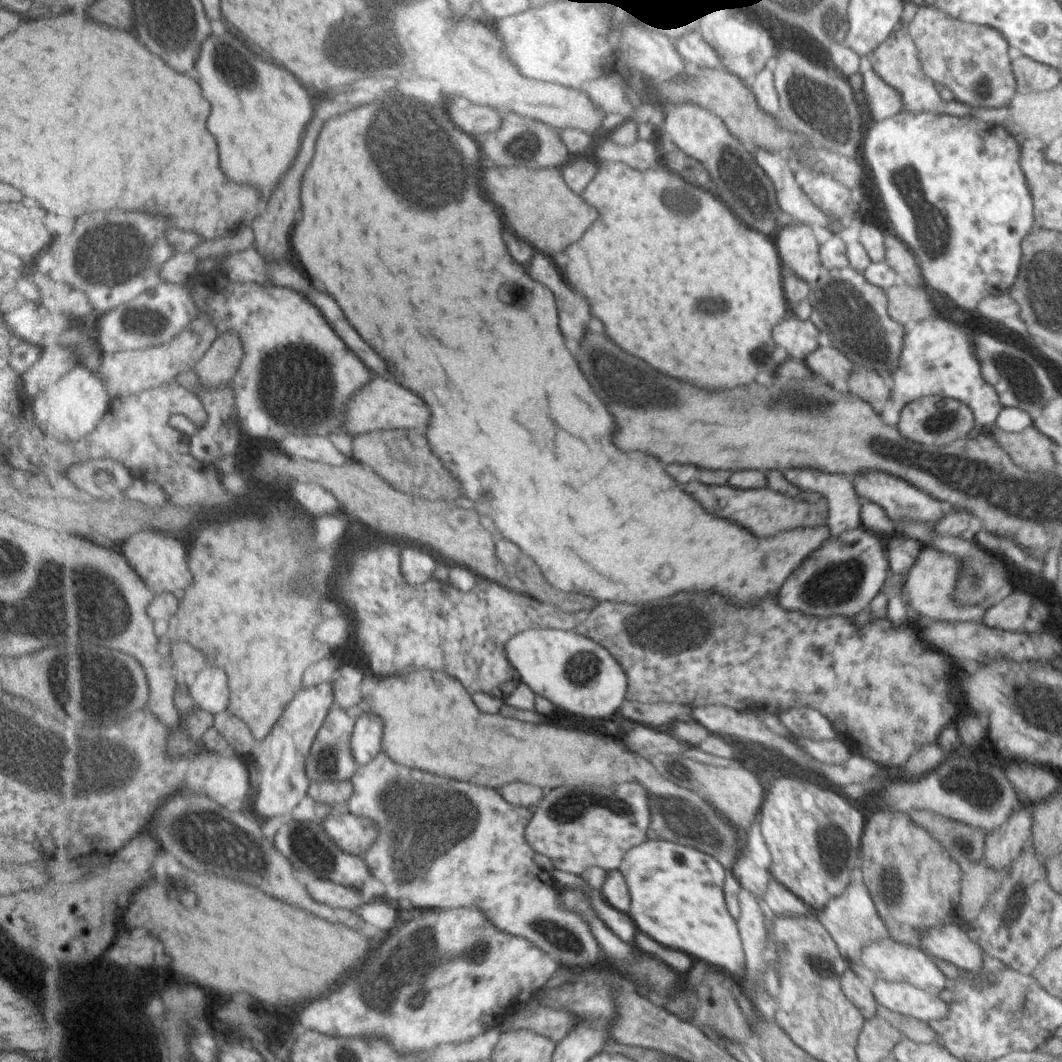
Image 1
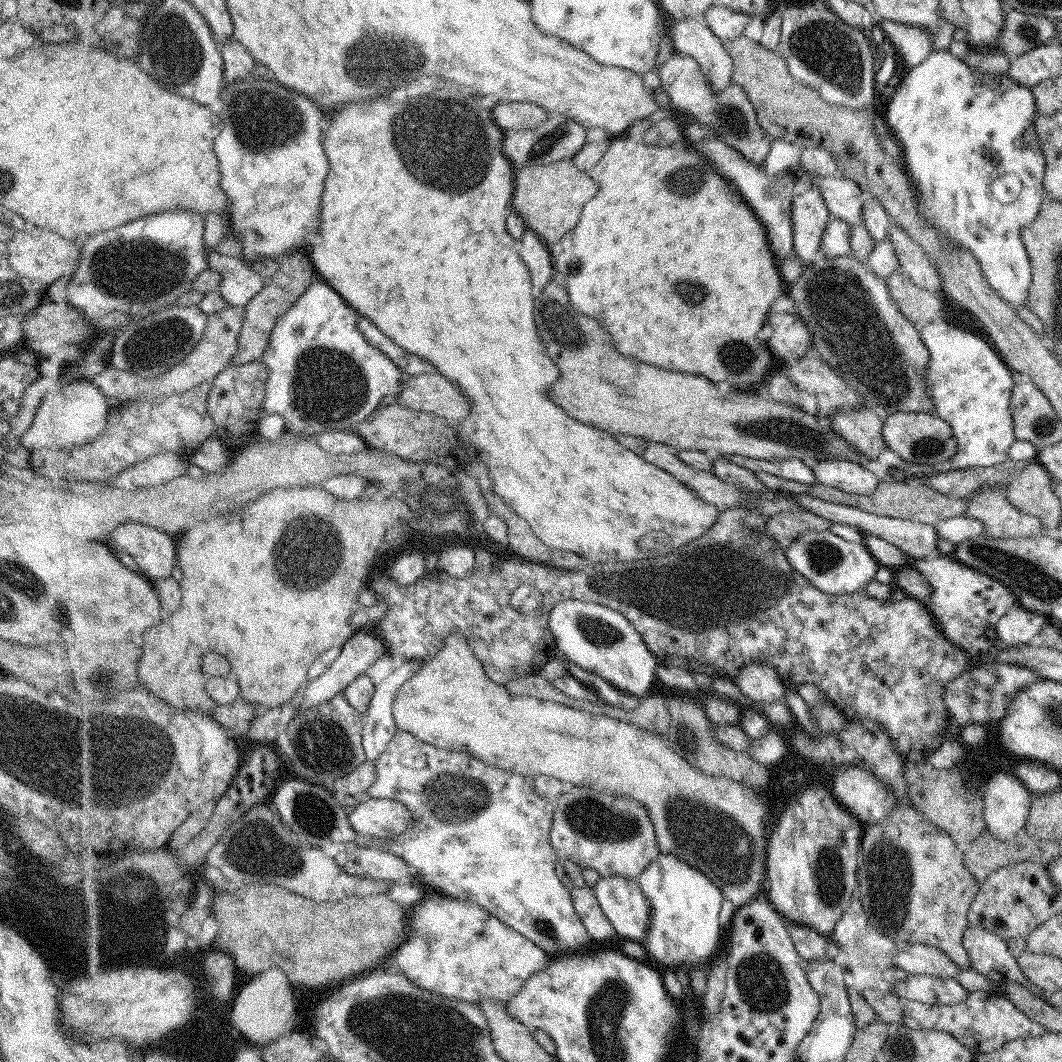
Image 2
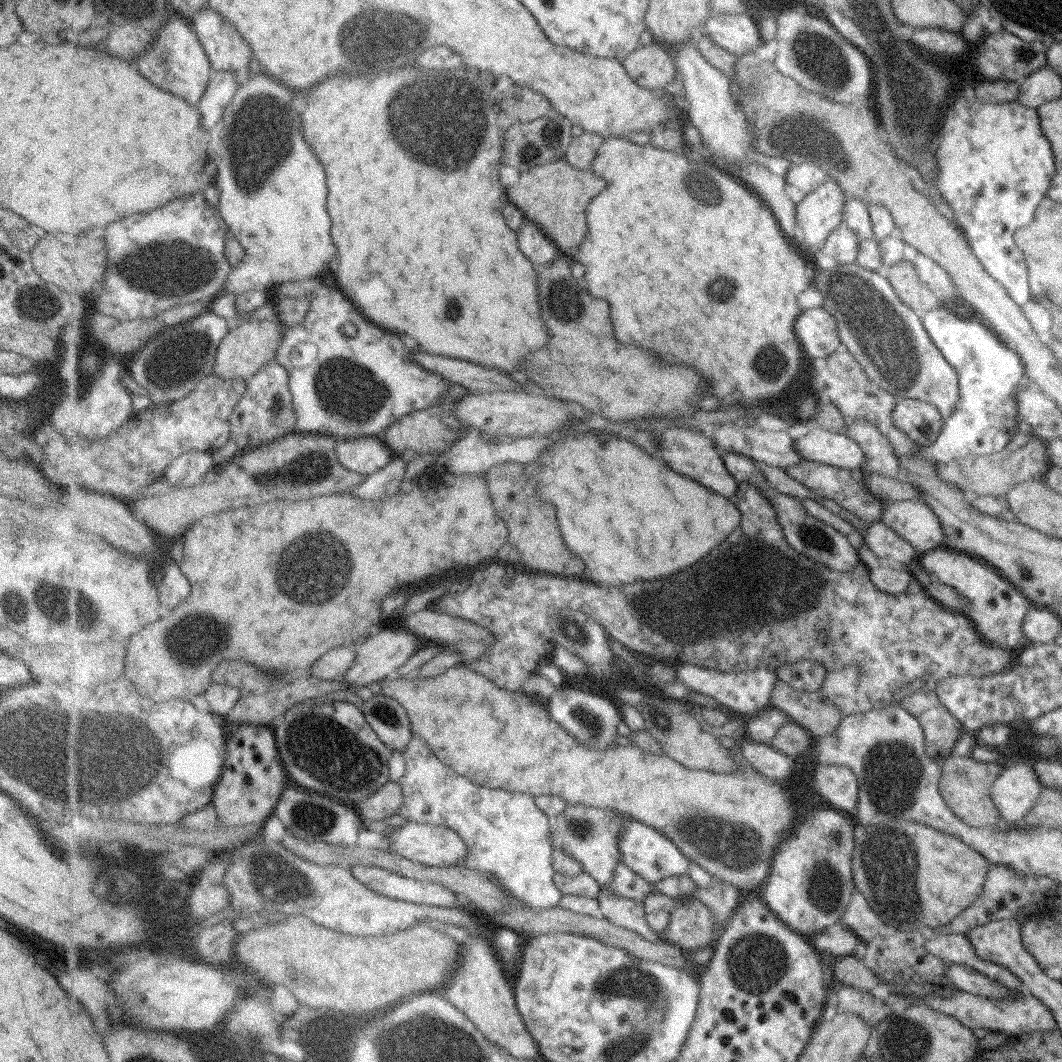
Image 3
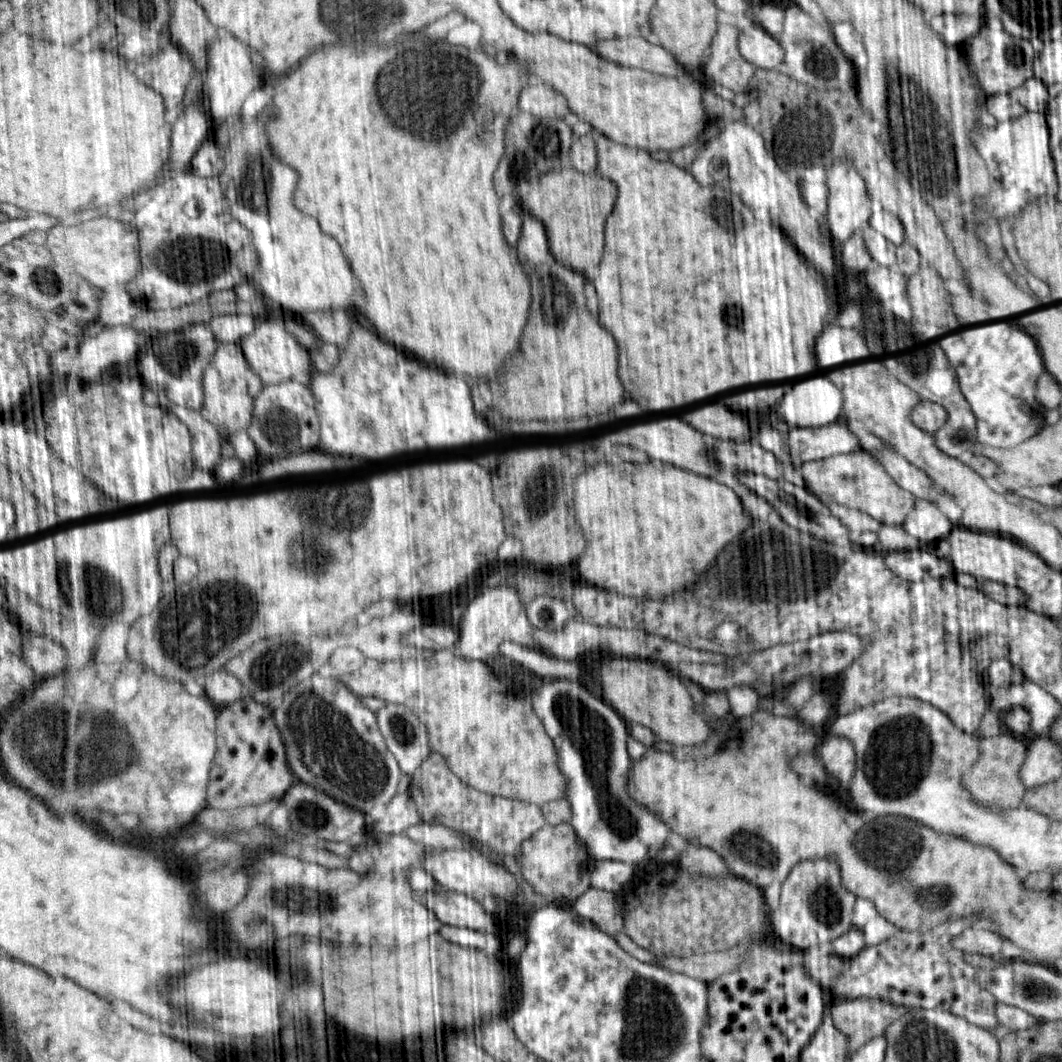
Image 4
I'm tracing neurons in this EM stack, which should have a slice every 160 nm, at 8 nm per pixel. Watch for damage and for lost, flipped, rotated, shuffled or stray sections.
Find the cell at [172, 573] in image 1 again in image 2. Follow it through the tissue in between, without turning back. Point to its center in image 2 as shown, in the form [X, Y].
[154, 552]

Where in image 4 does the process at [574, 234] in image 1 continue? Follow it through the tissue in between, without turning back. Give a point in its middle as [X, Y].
[573, 208]

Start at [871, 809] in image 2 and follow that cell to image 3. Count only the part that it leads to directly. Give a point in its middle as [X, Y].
[837, 785]

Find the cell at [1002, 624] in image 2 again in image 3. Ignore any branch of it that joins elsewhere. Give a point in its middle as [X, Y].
[1040, 625]

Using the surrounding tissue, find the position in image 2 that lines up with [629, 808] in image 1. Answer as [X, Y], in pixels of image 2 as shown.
[650, 817]

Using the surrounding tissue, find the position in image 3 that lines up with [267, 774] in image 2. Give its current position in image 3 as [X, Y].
[267, 786]

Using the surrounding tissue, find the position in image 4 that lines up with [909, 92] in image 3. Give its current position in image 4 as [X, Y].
[912, 99]

